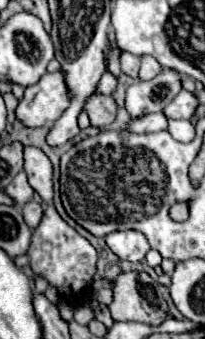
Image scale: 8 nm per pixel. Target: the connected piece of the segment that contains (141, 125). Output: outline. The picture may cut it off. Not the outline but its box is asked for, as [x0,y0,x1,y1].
[128,113,168,133]

